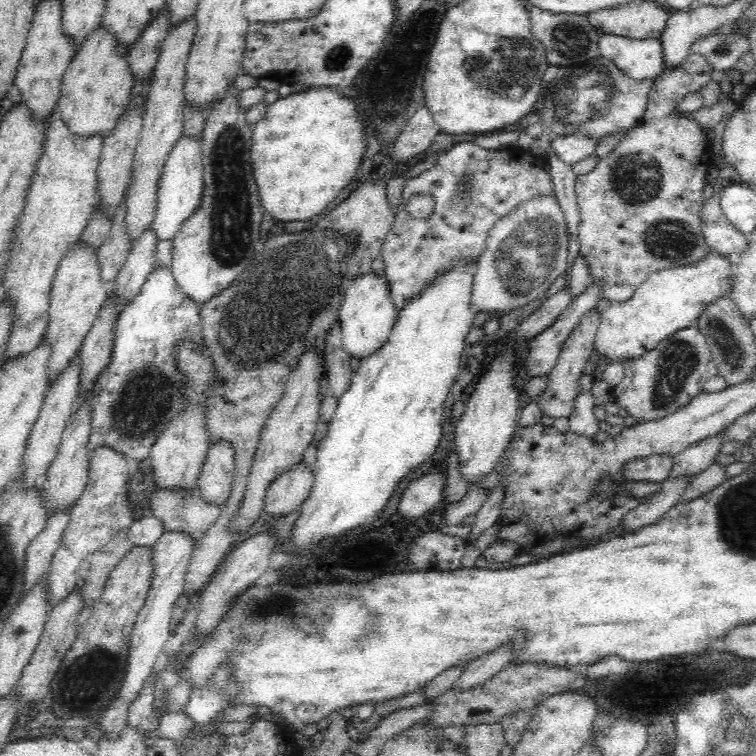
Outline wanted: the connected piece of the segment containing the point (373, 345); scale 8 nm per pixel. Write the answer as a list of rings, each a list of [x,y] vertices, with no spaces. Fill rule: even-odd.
[[[371,272],[354,280],[346,289],[338,308],[336,324],[341,332],[342,349],[351,357],[369,359],[382,349],[390,338],[399,315],[394,312],[390,302],[390,293],[383,276],[377,277]]]

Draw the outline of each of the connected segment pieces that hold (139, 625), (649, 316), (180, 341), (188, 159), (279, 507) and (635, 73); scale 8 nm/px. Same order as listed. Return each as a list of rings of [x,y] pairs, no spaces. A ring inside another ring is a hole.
[[[165,531],[160,538],[150,547],[150,584],[146,590],[146,598],[142,602],[142,608],[138,613],[133,632],[131,633],[131,643],[129,648],[127,677],[125,686],[121,688],[121,694],[117,696],[117,702],[106,711],[100,721],[104,735],[118,732],[126,724],[128,702],[133,696],[140,692],[146,676],[151,674],[152,666],[156,661],[156,656],[163,654],[162,648],[172,632],[170,622],[174,602],[178,600],[180,594],[184,593],[185,578],[192,552],[192,545],[188,537]],[[118,717],[124,720],[116,720]]]
[[[707,249],[690,264],[653,272],[624,304],[611,304],[599,315],[595,347],[610,360],[624,361],[650,352],[671,334],[697,322],[718,299],[732,296],[737,279],[736,255],[724,256]]]
[[[168,268],[154,269],[142,285],[140,294],[126,307],[114,322],[111,358],[103,374],[96,396],[90,402],[90,432],[86,436],[86,458],[99,448],[108,448],[124,458],[132,458],[142,464],[172,423],[176,423],[190,408],[194,394],[193,376],[181,360],[182,348],[191,348],[195,356],[206,356],[206,344],[202,335],[199,309],[178,291],[174,277]]]
[[[182,137],[176,148],[168,155],[168,160],[158,183],[157,215],[150,230],[158,241],[173,240],[178,231],[197,215],[201,207],[205,182],[203,179],[203,156],[200,143],[191,142]]]
[[[298,463],[269,487],[265,496],[264,511],[272,518],[280,518],[294,510],[300,510],[312,486],[310,468],[304,463]]]
[[[660,33],[633,38],[602,35],[599,51],[601,57],[614,64],[622,74],[639,83],[654,80],[665,66]]]

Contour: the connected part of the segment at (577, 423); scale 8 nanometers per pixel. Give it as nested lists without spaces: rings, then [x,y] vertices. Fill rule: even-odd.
[[[592,390],[579,392],[575,400],[573,415],[569,418],[570,433],[586,439],[594,438],[599,431],[599,420],[593,414],[595,406]]]

